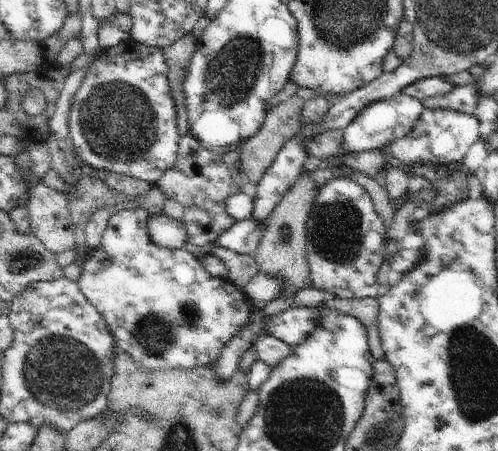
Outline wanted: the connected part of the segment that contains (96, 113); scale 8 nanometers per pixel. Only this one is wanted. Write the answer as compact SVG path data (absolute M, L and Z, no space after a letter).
M126 41L105 49L94 66L87 70L71 102L68 128L78 159L105 173L124 174L156 185L176 162L181 139L176 128L176 109L168 73L168 65L159 48Z

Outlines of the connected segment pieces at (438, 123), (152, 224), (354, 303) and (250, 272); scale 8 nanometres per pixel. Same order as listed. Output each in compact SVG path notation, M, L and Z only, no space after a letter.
M425 108L416 121L414 128L404 138L396 140L388 147L388 151L406 169L423 166L431 172L439 165L454 167L458 165L470 146L481 140L480 121L471 114L456 112L456 110L430 110Z
M150 215L148 220L150 240L170 249L183 249L186 240L186 228L183 220L176 220L166 215Z
M331 297L331 299L326 300L326 302L322 304L322 307L336 310L336 312L342 312L342 314L346 314L346 316L352 316L352 318L359 320L360 324L363 324L367 330L371 356L376 358L376 360L385 358L380 332L378 332L380 306L377 299L365 298L362 300L348 300Z
M218 246L212 248L212 256L221 258L226 263L230 274L228 279L240 289L240 292L246 294L246 286L260 271L255 257L238 254L228 248L218 248Z

